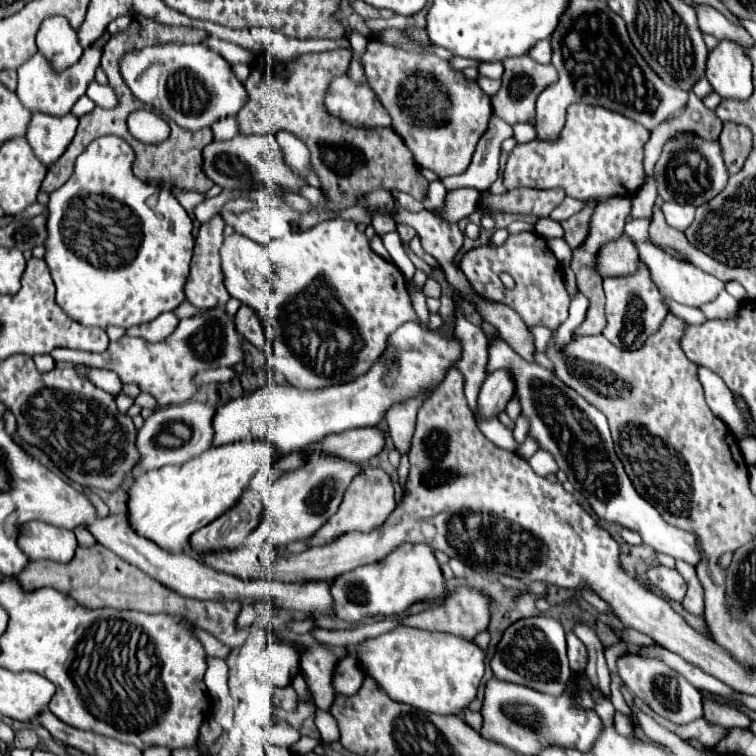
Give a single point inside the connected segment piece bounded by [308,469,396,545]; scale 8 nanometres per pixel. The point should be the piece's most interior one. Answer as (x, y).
(369, 500)

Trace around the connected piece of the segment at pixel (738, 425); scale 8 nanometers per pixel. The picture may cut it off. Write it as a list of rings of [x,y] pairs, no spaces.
[[[699,367],[698,379],[704,387],[706,403],[712,409],[712,413],[716,417],[720,417],[738,439],[750,437],[748,429],[746,429],[746,419],[736,405],[736,397],[734,397],[734,393],[730,393],[730,389],[724,385],[724,381],[706,367]]]

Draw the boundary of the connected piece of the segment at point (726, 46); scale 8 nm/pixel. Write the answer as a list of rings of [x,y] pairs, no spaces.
[[[720,41],[710,51],[706,79],[722,99],[746,101],[752,95],[752,63],[732,41]]]

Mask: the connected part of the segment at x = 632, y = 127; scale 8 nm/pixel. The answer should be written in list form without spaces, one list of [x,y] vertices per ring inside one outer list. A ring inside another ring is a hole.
[[[576,103],[568,107],[566,125],[556,141],[534,139],[512,149],[504,169],[504,187],[564,189],[574,199],[594,199],[622,195],[632,197],[644,181],[642,147],[650,131],[644,125],[608,109]]]

